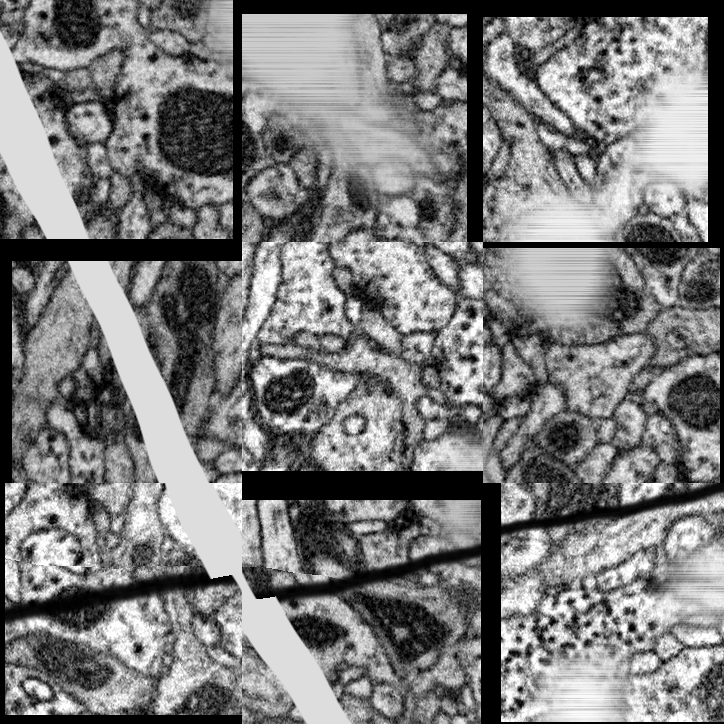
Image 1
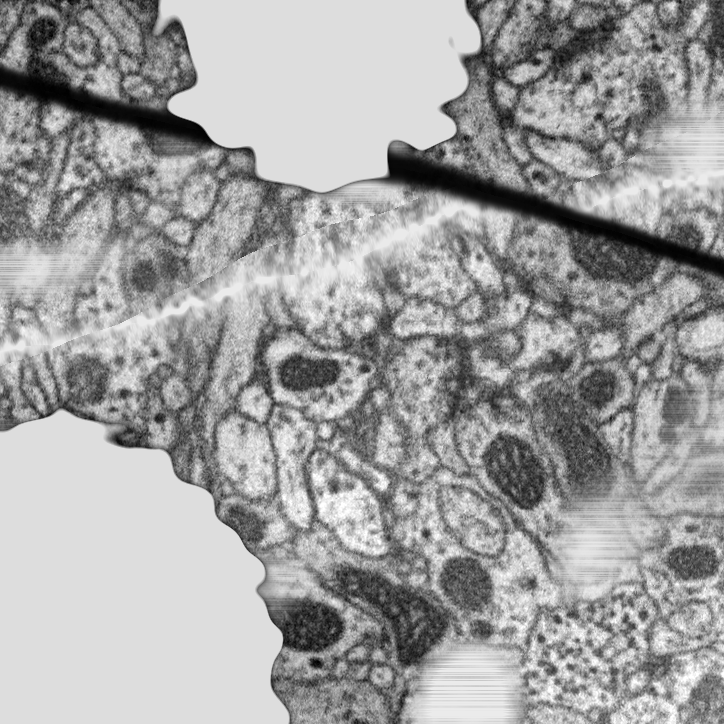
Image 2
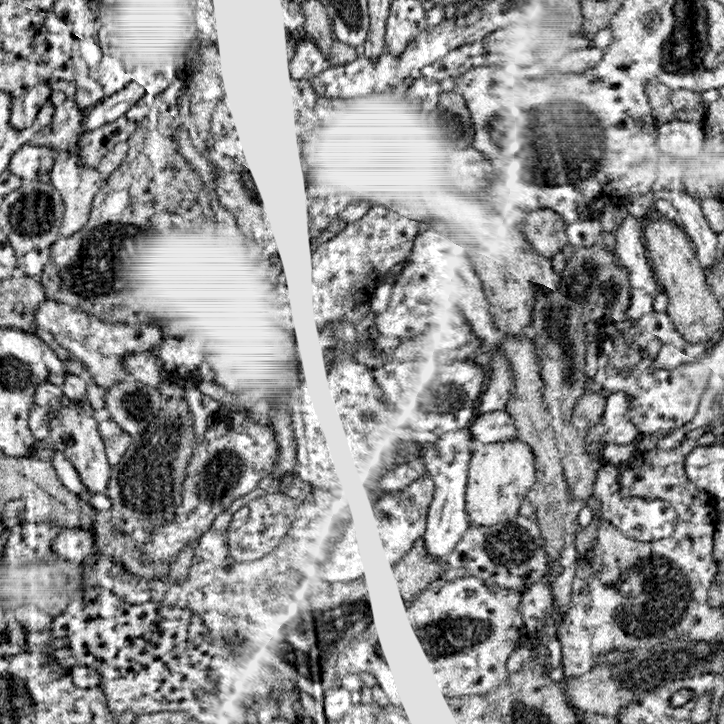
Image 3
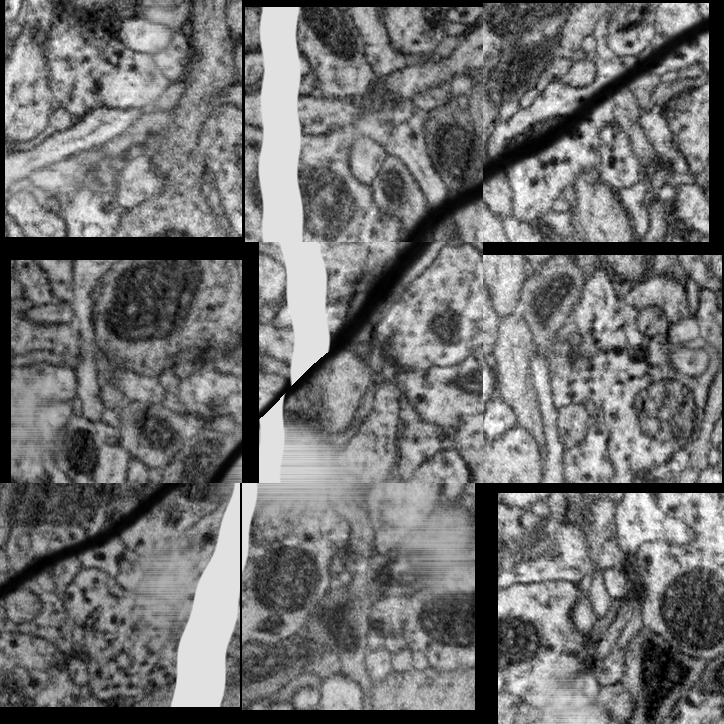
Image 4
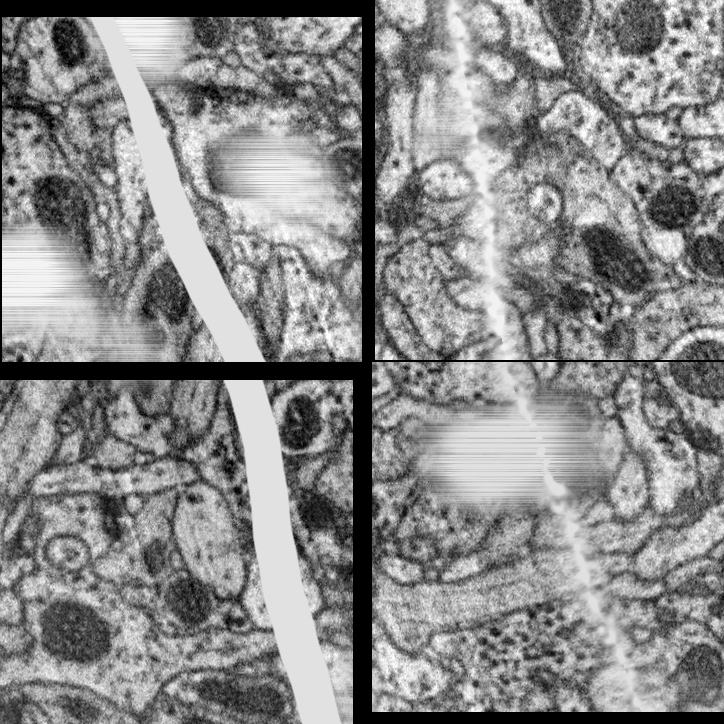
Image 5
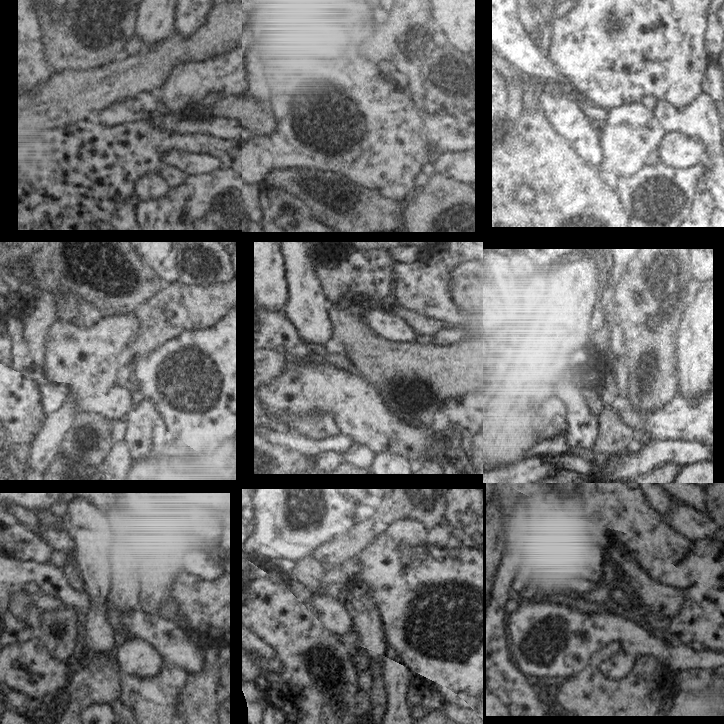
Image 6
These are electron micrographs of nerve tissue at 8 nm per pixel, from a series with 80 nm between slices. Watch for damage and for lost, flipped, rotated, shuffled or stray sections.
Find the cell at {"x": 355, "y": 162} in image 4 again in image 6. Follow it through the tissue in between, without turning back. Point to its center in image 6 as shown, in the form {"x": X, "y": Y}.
{"x": 137, "y": 657}

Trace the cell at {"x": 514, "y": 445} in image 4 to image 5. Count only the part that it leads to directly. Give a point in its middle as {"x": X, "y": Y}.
{"x": 205, "y": 531}

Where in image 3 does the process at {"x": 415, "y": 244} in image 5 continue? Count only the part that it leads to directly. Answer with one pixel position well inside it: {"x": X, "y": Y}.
{"x": 342, "y": 274}

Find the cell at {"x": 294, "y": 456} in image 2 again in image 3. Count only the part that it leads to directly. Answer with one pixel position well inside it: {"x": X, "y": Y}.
{"x": 445, "y": 462}

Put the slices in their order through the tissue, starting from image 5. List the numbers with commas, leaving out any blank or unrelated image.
5, 6, 1, 3, 2, 4

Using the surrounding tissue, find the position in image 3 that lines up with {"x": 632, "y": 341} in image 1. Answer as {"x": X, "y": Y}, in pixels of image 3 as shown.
{"x": 66, "y": 315}

